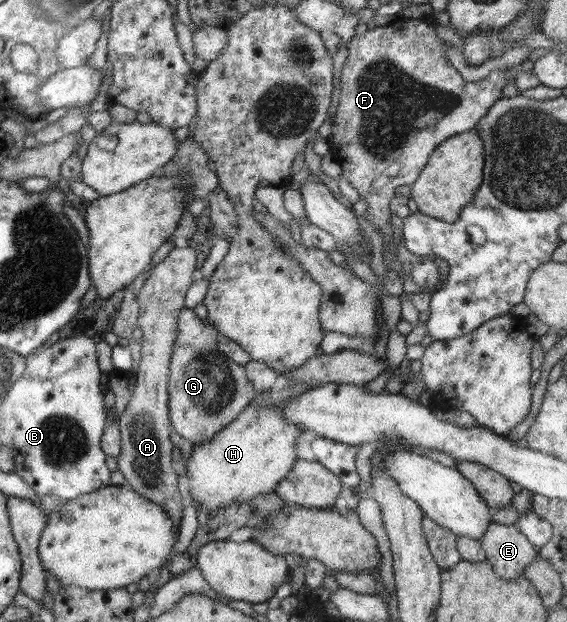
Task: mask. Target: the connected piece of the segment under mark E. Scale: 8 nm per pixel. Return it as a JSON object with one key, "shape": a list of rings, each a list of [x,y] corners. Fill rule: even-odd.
{"shape":[[[492,522],[480,541],[486,554],[485,561],[503,580],[522,576],[523,570],[539,555],[539,549],[519,532],[516,525]]]}

